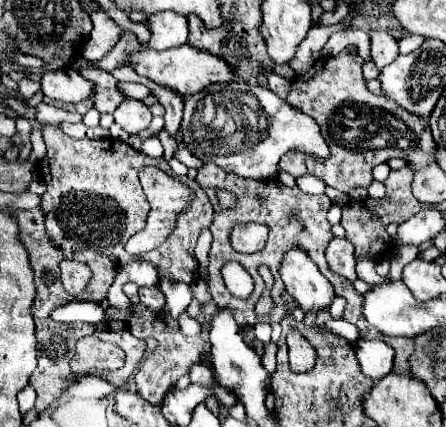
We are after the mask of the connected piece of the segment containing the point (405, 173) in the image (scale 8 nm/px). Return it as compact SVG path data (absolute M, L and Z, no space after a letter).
M403 166L401 170L391 170L389 178L385 180L385 188L387 194L381 200L373 200L373 198L365 198L361 202L349 202L343 206L343 218L341 218L341 226L345 228L345 238L353 242L355 246L355 256L367 256L373 258L373 254L383 254L375 248L383 248L385 244L391 244L391 236L387 234L385 226L391 222L405 222L409 216L417 214L421 208L425 208L425 204L417 202L415 196L411 194L411 180L413 180L413 172L411 166Z

